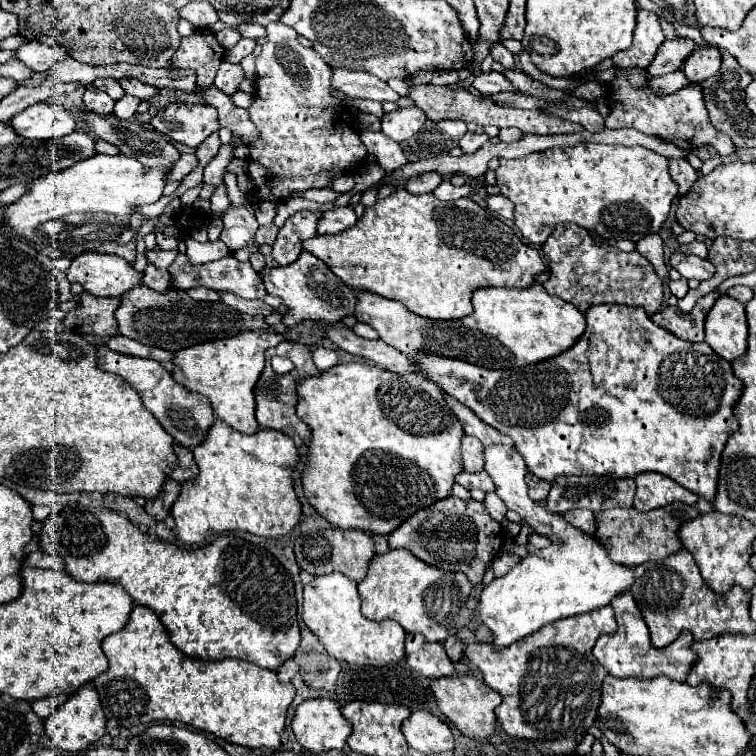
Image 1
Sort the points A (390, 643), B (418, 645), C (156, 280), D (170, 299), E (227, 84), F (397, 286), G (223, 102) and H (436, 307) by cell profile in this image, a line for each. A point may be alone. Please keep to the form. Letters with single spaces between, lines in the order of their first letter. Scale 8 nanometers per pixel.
A
B
C
D
E
F H
G

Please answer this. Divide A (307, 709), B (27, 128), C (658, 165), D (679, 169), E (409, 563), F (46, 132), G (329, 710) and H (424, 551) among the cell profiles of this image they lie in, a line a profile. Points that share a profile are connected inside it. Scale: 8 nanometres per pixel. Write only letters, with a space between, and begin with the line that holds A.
A G
B F
C
D
E
H

